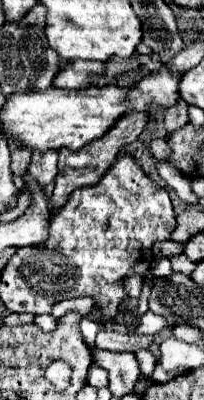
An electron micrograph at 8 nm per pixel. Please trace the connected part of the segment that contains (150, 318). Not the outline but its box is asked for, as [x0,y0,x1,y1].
[139,311,173,335]

